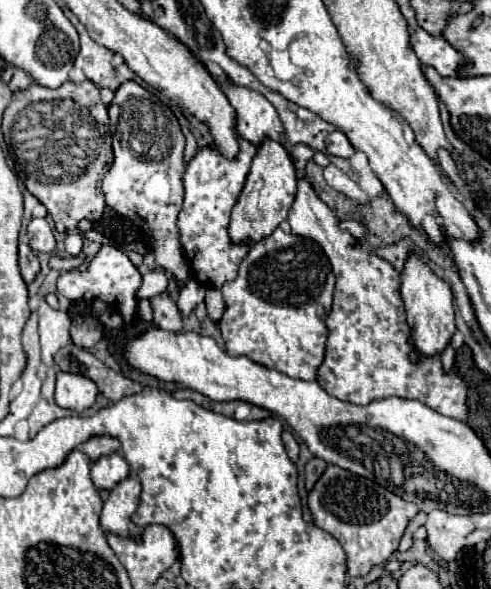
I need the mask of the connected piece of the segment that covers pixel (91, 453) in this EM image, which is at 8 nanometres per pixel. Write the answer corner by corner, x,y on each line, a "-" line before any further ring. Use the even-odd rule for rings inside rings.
94,435
86,443
82,443
82,451
94,461
106,453
120,451
120,441
116,437
110,437
110,435

